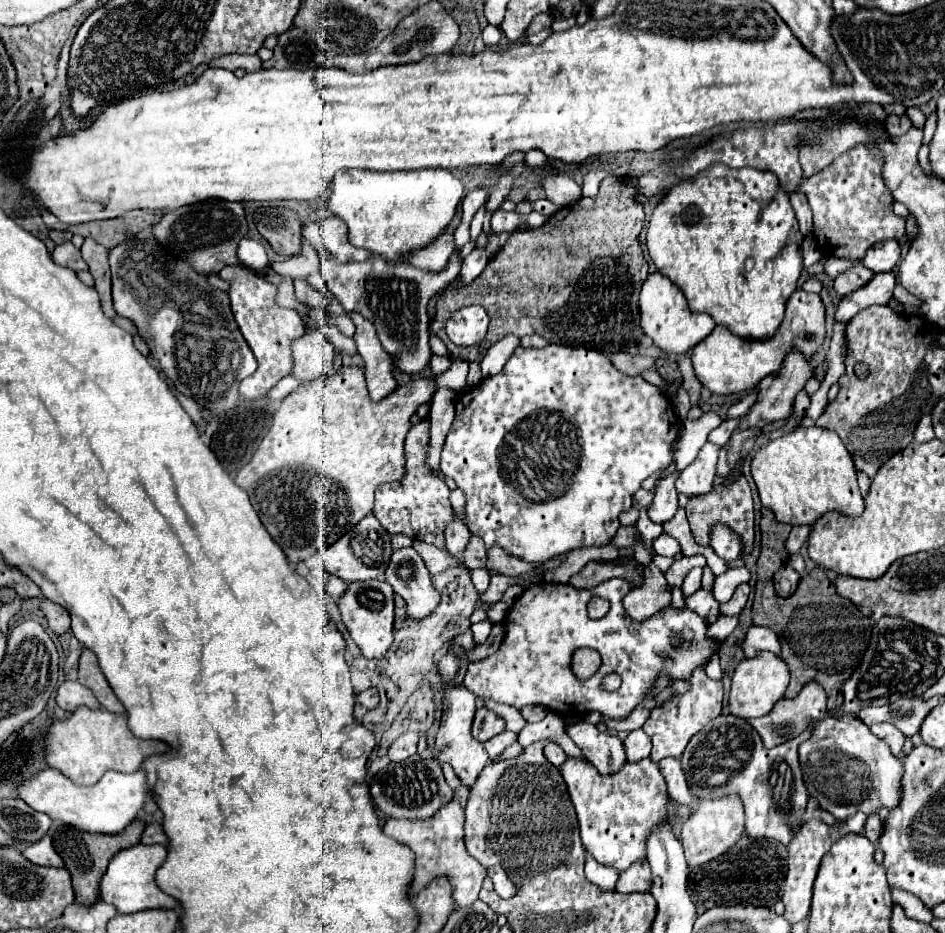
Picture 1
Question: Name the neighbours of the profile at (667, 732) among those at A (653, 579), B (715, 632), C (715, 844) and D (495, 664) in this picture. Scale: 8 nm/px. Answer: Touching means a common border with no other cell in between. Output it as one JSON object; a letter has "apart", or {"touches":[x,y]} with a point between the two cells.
{"A":"apart","B":"apart","C":"apart","D":{"touches":[693,671]}}

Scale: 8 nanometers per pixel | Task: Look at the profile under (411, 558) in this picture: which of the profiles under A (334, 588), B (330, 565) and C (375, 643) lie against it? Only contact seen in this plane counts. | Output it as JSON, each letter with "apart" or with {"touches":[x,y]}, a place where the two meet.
{"A":"apart","B":{"touches":[388,564]},"C":{"touches":[389,584]}}

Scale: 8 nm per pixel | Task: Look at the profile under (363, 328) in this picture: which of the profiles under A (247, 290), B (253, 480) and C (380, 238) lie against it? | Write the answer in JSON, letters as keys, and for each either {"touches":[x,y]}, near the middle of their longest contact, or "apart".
{"A":"apart","B":{"touches":[368,390]},"C":"apart"}

